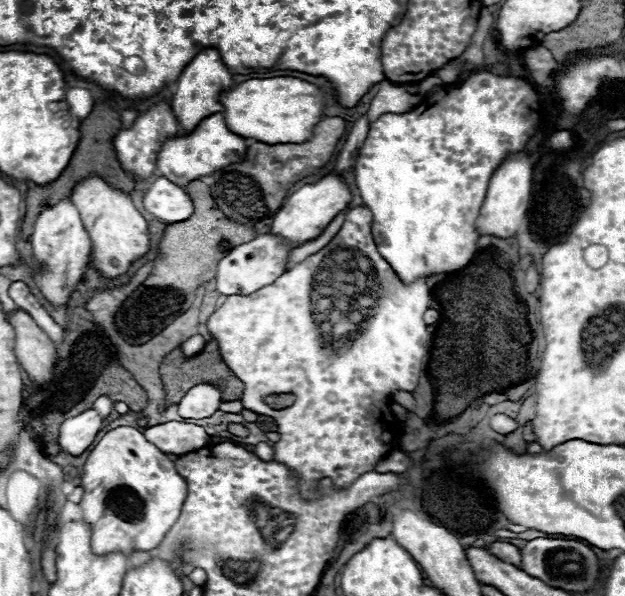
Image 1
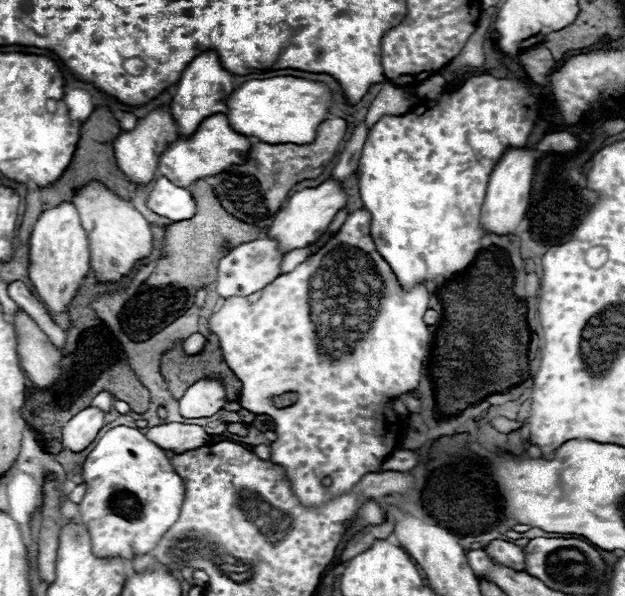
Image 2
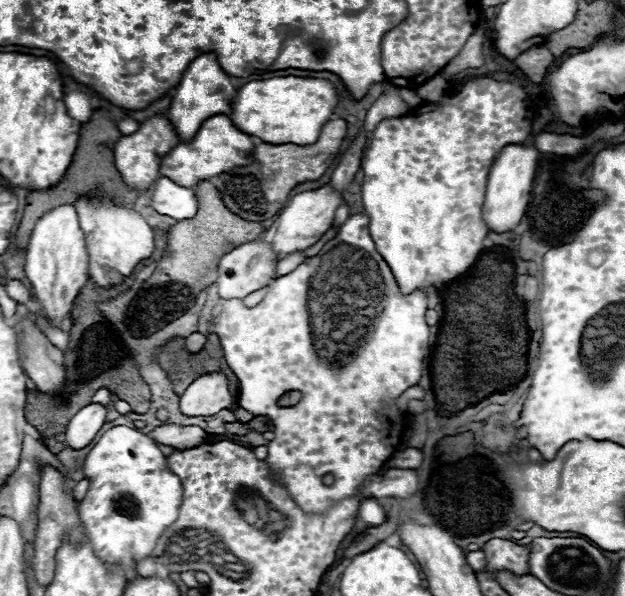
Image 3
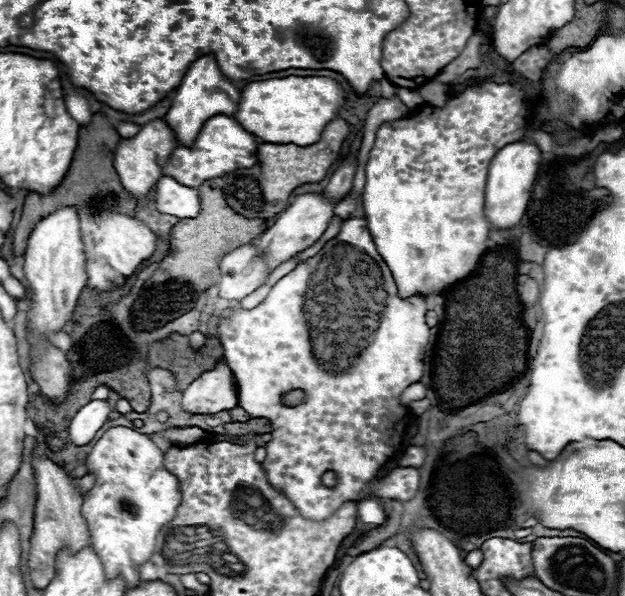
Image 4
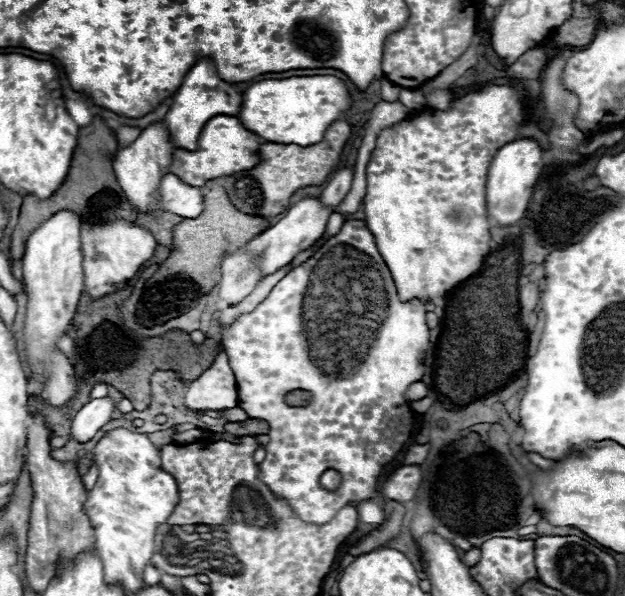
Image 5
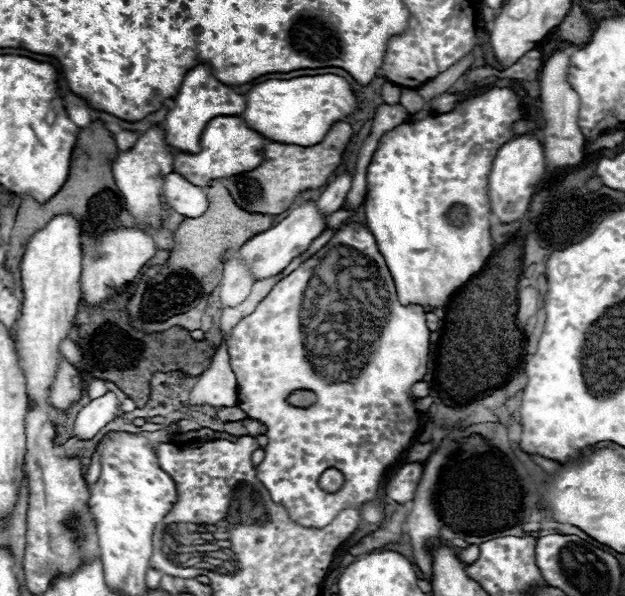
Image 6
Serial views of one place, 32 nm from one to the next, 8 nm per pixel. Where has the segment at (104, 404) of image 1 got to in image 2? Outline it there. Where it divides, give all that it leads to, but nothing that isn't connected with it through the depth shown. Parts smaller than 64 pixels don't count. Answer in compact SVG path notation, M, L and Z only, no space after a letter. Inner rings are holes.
M100 392L94 400L92 400L92 404L96 406L96 408L100 408L104 414L108 414L110 410L112 410L112 404L114 404L114 400L112 400L112 396L108 394L108 392Z

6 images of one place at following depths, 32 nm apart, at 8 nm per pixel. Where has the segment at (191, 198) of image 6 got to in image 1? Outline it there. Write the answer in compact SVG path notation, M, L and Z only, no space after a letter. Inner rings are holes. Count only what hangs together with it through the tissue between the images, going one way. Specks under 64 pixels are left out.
M164 176L154 180L144 194L144 208L164 224L182 222L192 216L192 200L188 194Z

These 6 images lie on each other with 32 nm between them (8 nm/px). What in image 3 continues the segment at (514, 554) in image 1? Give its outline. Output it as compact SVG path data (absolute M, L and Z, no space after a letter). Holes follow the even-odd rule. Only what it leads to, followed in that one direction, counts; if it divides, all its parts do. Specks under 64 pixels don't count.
M494 538L482 546L490 570L512 570L514 574L528 574L528 546L518 546L512 540Z

